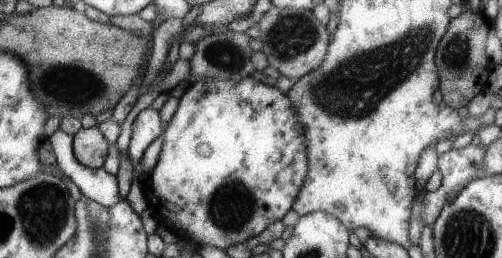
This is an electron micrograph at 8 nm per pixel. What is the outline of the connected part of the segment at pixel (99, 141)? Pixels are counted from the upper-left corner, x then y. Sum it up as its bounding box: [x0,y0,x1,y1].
[73,126,109,169]

